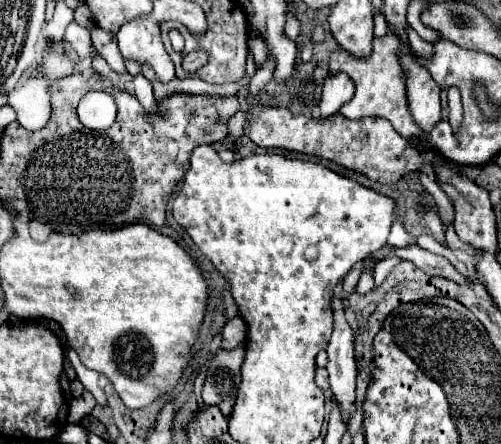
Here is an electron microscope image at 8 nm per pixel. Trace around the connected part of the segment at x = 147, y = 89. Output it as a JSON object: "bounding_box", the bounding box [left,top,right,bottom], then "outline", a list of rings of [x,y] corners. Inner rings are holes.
{"bounding_box":[134,74,156,110],"outline":[[[138,74],[134,76],[134,88],[136,88],[136,98],[142,102],[142,106],[146,110],[150,110],[154,106],[154,102],[156,102],[154,92],[152,92],[152,84],[142,74]]]}

